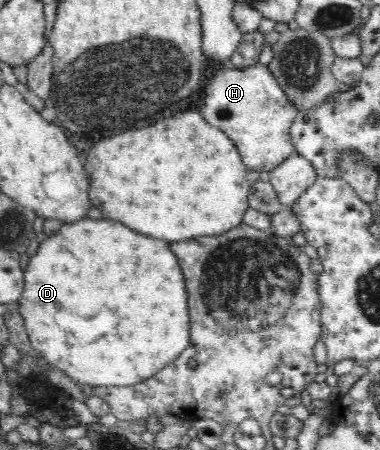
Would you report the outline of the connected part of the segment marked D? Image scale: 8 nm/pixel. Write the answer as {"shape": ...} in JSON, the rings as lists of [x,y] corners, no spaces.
{"shape":[[[86,217],[77,219],[76,223],[63,223],[60,231],[46,236],[46,239],[39,244],[36,253],[29,257],[28,266],[23,272],[23,292],[19,299],[19,314],[22,316],[31,346],[40,351],[46,361],[50,362],[55,368],[66,373],[72,381],[91,386],[125,386],[148,379],[151,375],[154,375],[154,372],[160,371],[186,349],[190,331],[188,331],[186,289],[184,287],[186,285],[182,283],[182,273],[180,273],[178,261],[174,259],[174,253],[170,251],[168,241],[152,239],[152,237],[144,234],[140,235],[140,233],[136,233],[136,231],[128,229],[126,225],[114,220]]]}

